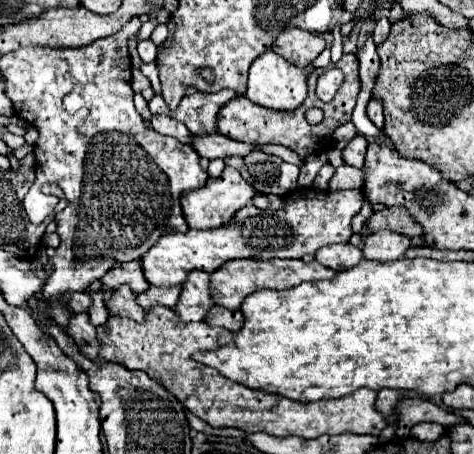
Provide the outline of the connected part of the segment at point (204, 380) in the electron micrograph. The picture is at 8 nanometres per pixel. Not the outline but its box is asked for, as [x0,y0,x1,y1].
[96,306,386,438]

